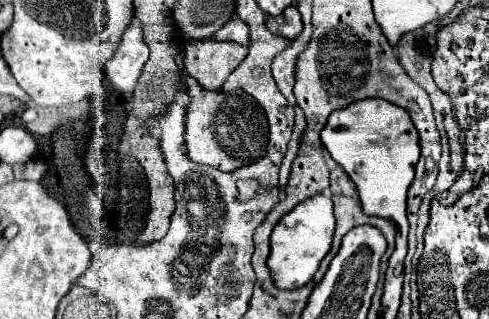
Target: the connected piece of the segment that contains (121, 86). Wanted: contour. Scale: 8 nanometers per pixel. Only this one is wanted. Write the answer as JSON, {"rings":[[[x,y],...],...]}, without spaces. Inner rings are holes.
{"rings":[[[134,17],[120,39],[114,57],[106,65],[106,77],[120,95],[130,95],[148,59],[148,49],[142,41],[142,29]]]}

